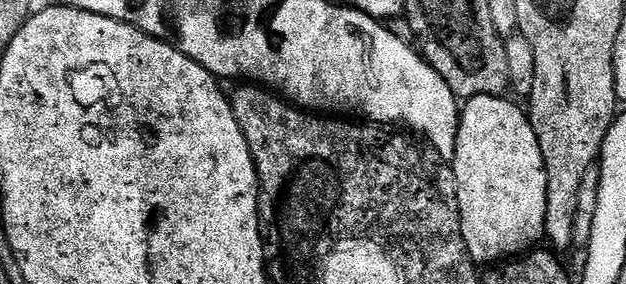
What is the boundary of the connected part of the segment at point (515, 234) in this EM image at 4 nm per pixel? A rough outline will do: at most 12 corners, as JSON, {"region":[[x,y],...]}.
{"region":[[464,101],[451,161],[465,249],[493,266],[545,236],[526,109]]}

